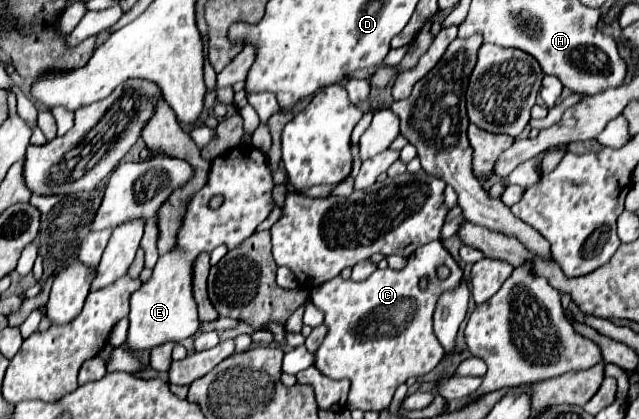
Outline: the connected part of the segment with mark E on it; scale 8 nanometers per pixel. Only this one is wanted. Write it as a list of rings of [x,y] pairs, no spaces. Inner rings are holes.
[[[242,143],[232,151],[212,159],[206,185],[188,199],[176,247],[160,255],[152,277],[130,297],[130,331],[126,343],[134,351],[152,349],[168,341],[178,343],[198,331],[200,321],[192,295],[192,269],[196,257],[200,253],[210,253],[220,245],[226,245],[228,251],[232,251],[244,239],[248,239],[274,209],[272,189],[274,181],[268,169],[266,153],[256,149],[252,143]],[[216,193],[224,197],[224,203],[220,209],[210,209],[208,201]]]

